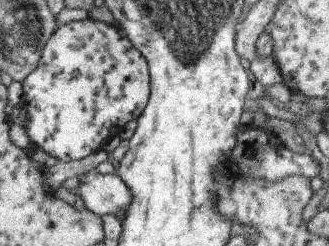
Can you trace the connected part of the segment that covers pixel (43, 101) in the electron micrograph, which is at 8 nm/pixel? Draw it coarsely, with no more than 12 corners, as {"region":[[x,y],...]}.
{"region":[[114,25],[56,28],[17,106],[80,160],[140,116],[144,57]]}

